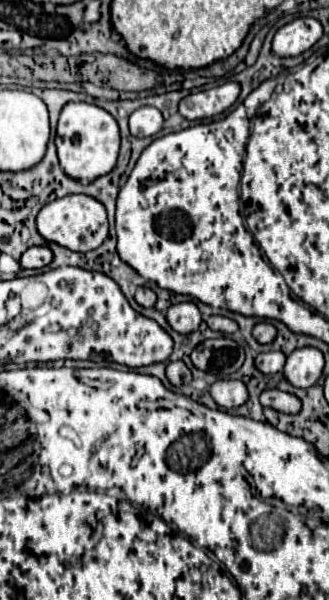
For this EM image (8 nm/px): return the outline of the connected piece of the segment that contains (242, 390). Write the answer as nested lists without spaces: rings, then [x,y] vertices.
[[[216,380],[210,386],[210,396],[218,406],[238,408],[248,400],[248,390],[240,380]]]

